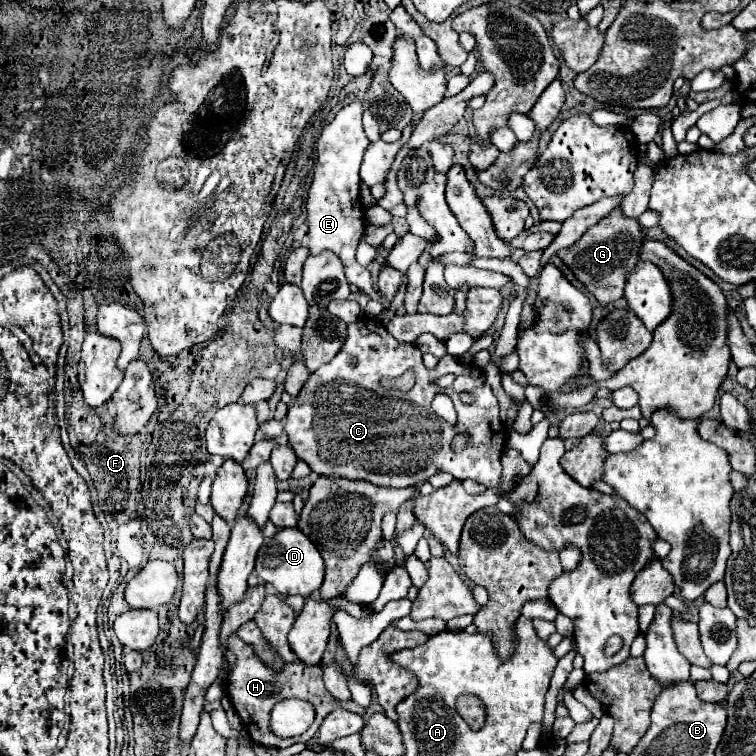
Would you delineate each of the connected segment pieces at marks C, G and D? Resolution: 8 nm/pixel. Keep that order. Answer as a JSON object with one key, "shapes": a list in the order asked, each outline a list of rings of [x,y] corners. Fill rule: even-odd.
{"shapes":[[[[358,319],[354,323],[348,323],[348,339],[340,353],[326,365],[322,365],[316,373],[308,377],[304,383],[300,395],[296,397],[294,405],[288,409],[284,431],[288,435],[288,443],[292,445],[294,453],[298,459],[302,459],[316,475],[322,477],[340,477],[340,479],[358,479],[358,481],[368,481],[372,485],[380,487],[412,487],[420,485],[424,479],[432,477],[438,471],[450,473],[454,479],[464,481],[464,479],[474,479],[486,487],[498,487],[500,485],[500,475],[502,475],[502,465],[500,465],[500,453],[504,447],[504,425],[498,417],[498,399],[492,393],[492,387],[486,383],[484,373],[478,367],[464,365],[462,361],[444,355],[434,369],[426,369],[422,363],[422,353],[416,345],[410,343],[400,343],[388,331],[376,321],[376,319]],[[350,359],[358,359],[356,367],[350,367]],[[412,369],[416,377],[416,385],[408,391],[386,391],[380,385],[382,377],[398,377],[404,371]],[[452,373],[456,379],[452,387],[440,389],[430,383],[430,379],[448,375]],[[438,393],[446,393],[458,413],[458,425],[450,427],[444,419],[440,419],[432,411],[432,399]],[[460,393],[470,393],[474,397],[474,403],[464,405],[460,401]],[[464,433],[466,435],[466,447],[464,451],[456,453],[452,451],[452,441],[456,435]]],[[[612,209],[602,221],[590,227],[572,247],[560,249],[558,257],[568,265],[574,277],[596,297],[596,301],[606,307],[624,293],[626,275],[638,263],[638,253],[642,247],[642,229],[636,219],[628,219],[620,209]]],[[[280,529],[274,537],[266,539],[256,557],[256,573],[260,581],[270,583],[278,593],[310,597],[324,581],[324,561],[316,545],[300,529]]]]}

